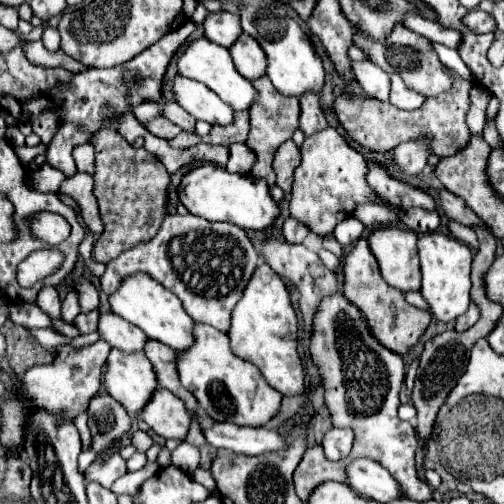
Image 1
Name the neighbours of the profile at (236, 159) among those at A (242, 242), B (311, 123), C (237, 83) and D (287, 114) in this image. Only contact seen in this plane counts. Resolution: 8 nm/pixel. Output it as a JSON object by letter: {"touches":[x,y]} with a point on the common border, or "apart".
{"A":"apart","B":"apart","C":"apart","D":{"touches":[253,153]}}

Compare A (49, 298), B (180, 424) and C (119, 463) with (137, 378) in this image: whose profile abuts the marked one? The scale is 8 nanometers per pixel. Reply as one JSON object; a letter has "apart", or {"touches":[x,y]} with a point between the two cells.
{"A":"apart","B":{"touches":[147,400]},"C":"apart"}

